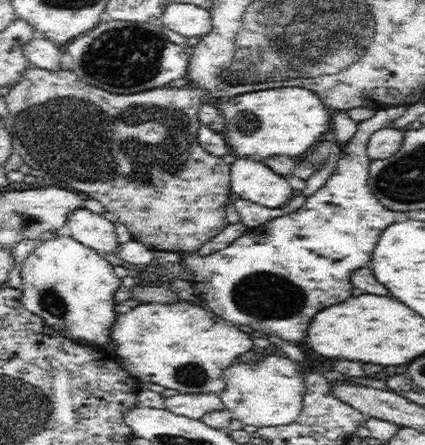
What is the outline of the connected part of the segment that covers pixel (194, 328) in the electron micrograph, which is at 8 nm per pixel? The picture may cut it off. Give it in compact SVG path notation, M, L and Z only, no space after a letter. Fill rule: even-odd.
M179 299L174 303L143 303L133 307L129 310L129 312L118 315L111 327L110 337L118 344L118 347L115 349L115 353L118 356L119 363L121 363L122 370L125 370L127 373L137 377L141 384L144 382L155 382L155 384L159 384L159 386L163 386L165 389L173 388L173 390L179 390L179 392L183 394L211 392L220 394L226 387L225 379L222 377L224 370L228 366L231 366L231 362L233 362L235 358L239 358L239 356L242 355L249 355L251 354L251 350L255 350L253 341L249 337L247 329L233 324L231 321L226 321L223 317L215 315L213 311L209 312L209 310L206 310L204 307L183 299Z

